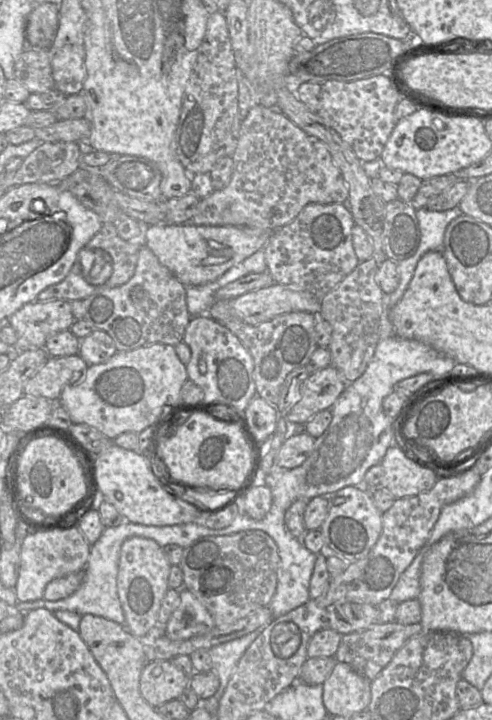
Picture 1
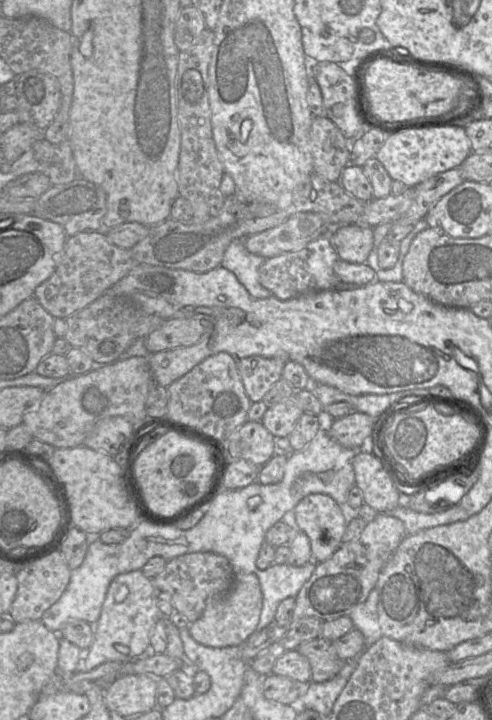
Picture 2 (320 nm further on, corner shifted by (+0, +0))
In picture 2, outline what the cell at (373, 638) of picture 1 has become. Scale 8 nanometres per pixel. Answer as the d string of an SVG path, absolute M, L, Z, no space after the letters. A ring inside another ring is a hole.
M323 637L305 642L297 650L309 660L312 682L322 683L334 678L346 663L338 656L333 641Z

